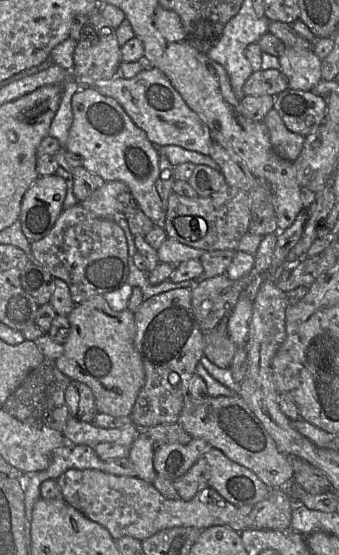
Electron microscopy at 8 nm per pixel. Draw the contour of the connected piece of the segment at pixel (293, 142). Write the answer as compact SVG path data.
M274 109L265 115L263 122L268 128L274 151L284 160L293 163L302 151L305 136L289 131Z

